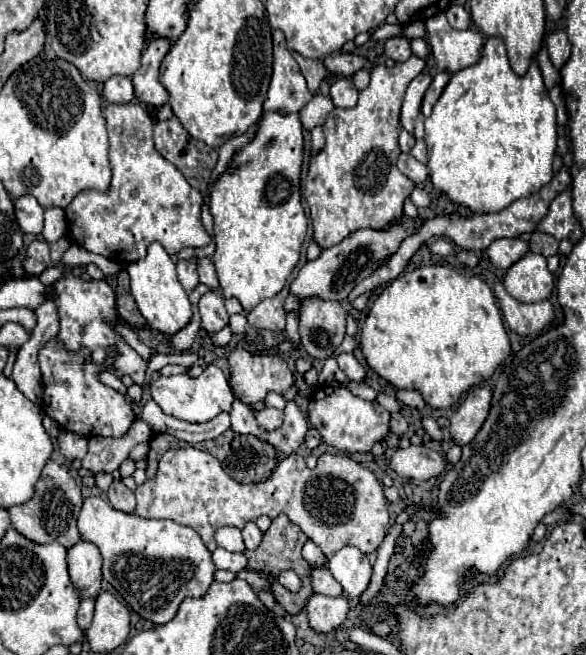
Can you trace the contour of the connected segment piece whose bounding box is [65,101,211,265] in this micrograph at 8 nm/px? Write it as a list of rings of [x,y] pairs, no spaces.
[[[135,101],[107,105],[103,111],[109,131],[109,161],[113,179],[107,193],[83,191],[65,209],[69,237],[85,251],[103,255],[119,265],[145,257],[149,243],[159,241],[169,255],[183,247],[205,247],[211,237],[201,225],[203,195],[165,161],[153,147],[153,119]]]

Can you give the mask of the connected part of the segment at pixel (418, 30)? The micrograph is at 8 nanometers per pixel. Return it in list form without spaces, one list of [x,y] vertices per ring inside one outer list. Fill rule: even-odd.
[[[417,21],[417,23],[411,23],[411,25],[405,25],[405,27],[403,27],[403,35],[405,35],[407,39],[425,37],[425,27],[423,27],[423,23],[421,23],[421,21]]]

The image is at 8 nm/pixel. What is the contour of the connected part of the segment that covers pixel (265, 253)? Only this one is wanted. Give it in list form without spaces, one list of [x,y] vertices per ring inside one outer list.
[[[273,31],[273,77],[263,103],[263,119],[259,123],[259,131],[255,139],[245,145],[235,157],[233,165],[237,171],[223,173],[213,187],[211,193],[211,215],[215,221],[215,243],[217,249],[213,253],[213,263],[219,275],[219,285],[225,299],[237,299],[245,313],[249,313],[261,299],[275,297],[287,283],[291,271],[299,261],[299,251],[307,235],[307,216],[301,205],[299,193],[299,175],[303,163],[303,127],[299,123],[299,109],[313,97],[305,85],[305,79],[299,71],[299,65],[291,57],[283,31]]]

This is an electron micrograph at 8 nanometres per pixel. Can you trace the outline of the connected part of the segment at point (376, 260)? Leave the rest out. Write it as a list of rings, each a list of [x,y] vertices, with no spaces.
[[[403,215],[403,223],[391,227],[389,231],[359,229],[359,231],[351,233],[349,237],[345,237],[341,243],[323,249],[321,255],[315,261],[307,261],[303,265],[303,269],[297,273],[297,277],[293,279],[289,297],[283,303],[285,313],[291,313],[291,311],[299,313],[299,309],[307,297],[319,297],[321,301],[343,301],[359,281],[363,281],[367,275],[371,275],[381,265],[381,261],[387,255],[395,253],[399,249],[401,241],[407,235],[411,235],[413,229],[417,229],[421,223],[423,223],[423,219],[411,221],[407,215]]]

